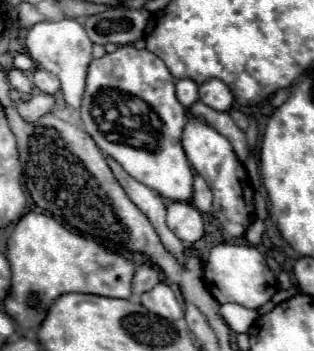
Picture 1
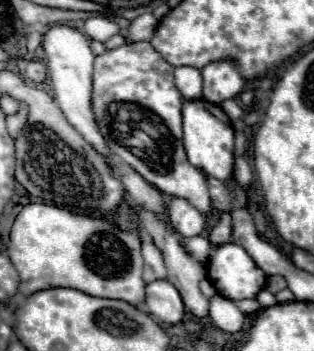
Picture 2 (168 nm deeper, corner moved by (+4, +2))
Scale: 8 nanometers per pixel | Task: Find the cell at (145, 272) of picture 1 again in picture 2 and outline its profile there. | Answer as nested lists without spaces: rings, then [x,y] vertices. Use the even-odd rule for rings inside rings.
[[[144,242],[142,244],[142,254],[144,254],[144,280],[154,282],[154,280],[162,280],[168,276],[166,266],[164,266],[164,256],[160,254],[160,250],[154,246],[154,242]]]

